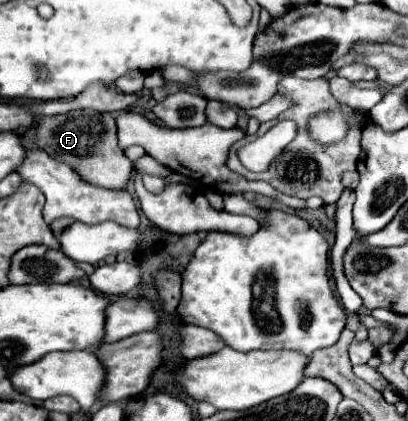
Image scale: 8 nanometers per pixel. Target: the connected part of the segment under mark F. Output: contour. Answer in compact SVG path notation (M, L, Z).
M74 109L54 117L42 117L36 123L36 143L56 161L70 165L80 175L80 179L90 185L120 191L122 187L126 189L126 183L132 175L132 163L118 147L116 121L112 113Z

